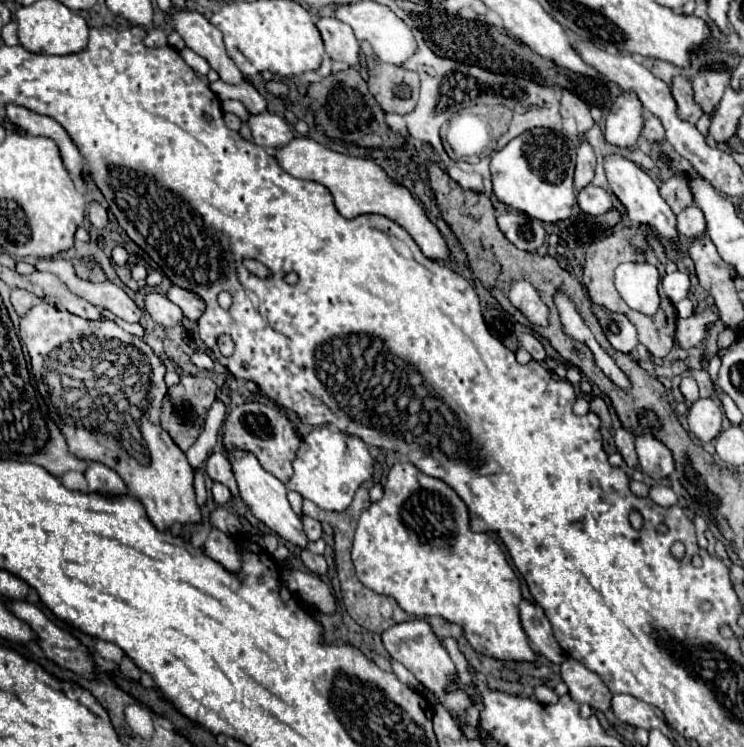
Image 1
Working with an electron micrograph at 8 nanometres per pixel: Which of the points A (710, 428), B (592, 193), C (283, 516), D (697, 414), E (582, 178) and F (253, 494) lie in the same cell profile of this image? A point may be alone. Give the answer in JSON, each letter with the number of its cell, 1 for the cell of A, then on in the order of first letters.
{"A":1,"B":2,"C":3,"D":1,"E":4,"F":3}

